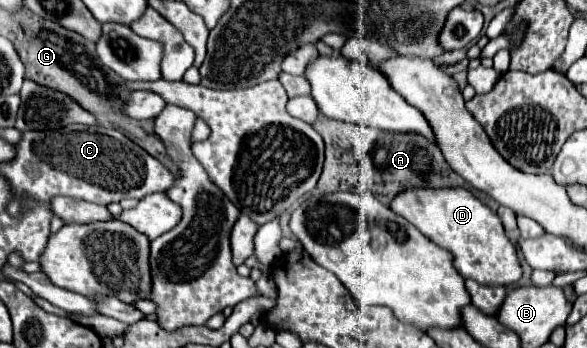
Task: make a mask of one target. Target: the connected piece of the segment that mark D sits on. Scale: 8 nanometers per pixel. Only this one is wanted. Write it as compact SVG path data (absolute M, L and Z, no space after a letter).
M413 188L413 192L401 192L393 200L391 210L417 226L429 240L449 250L455 256L455 268L463 278L471 278L483 286L511 286L521 280L523 270L517 258L513 242L507 238L503 224L495 212L481 204L465 188L449 188L437 192L425 192Z

